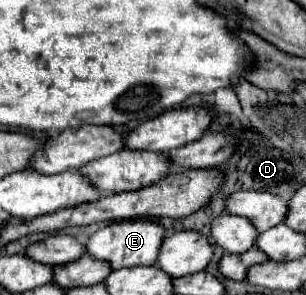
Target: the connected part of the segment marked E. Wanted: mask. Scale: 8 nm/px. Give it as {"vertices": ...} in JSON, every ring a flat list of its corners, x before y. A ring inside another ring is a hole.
{"vertices":[[121,221,111,223,99,231,95,231,87,241,87,253,93,259,109,263,111,269,123,269,123,267,135,267,135,265,153,265,157,257,157,249,165,237,165,229,159,223,153,221]]}

